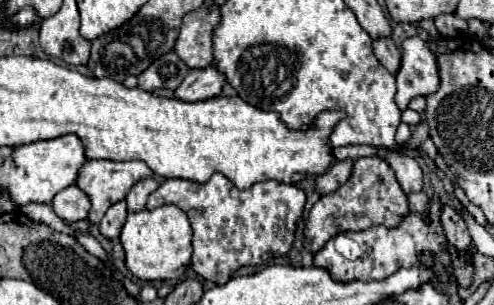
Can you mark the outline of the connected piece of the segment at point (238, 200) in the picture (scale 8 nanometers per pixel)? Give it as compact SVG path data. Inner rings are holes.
M216 172L206 184L180 180L180 178L162 180L162 184L156 188L156 192L152 192L152 196L148 198L146 208L154 210L164 204L178 206L180 210L186 212L186 216L190 220L190 226L194 230L192 270L202 280L208 280L208 282L214 282L216 286L220 286L220 284L226 284L232 278L232 274L236 270L240 270L242 266L262 266L268 260L286 256L292 250L296 228L302 220L302 212L306 206L306 192L302 188L298 188L296 184L284 184L284 182L276 182L276 180L258 182L250 190L238 190L224 174Z

